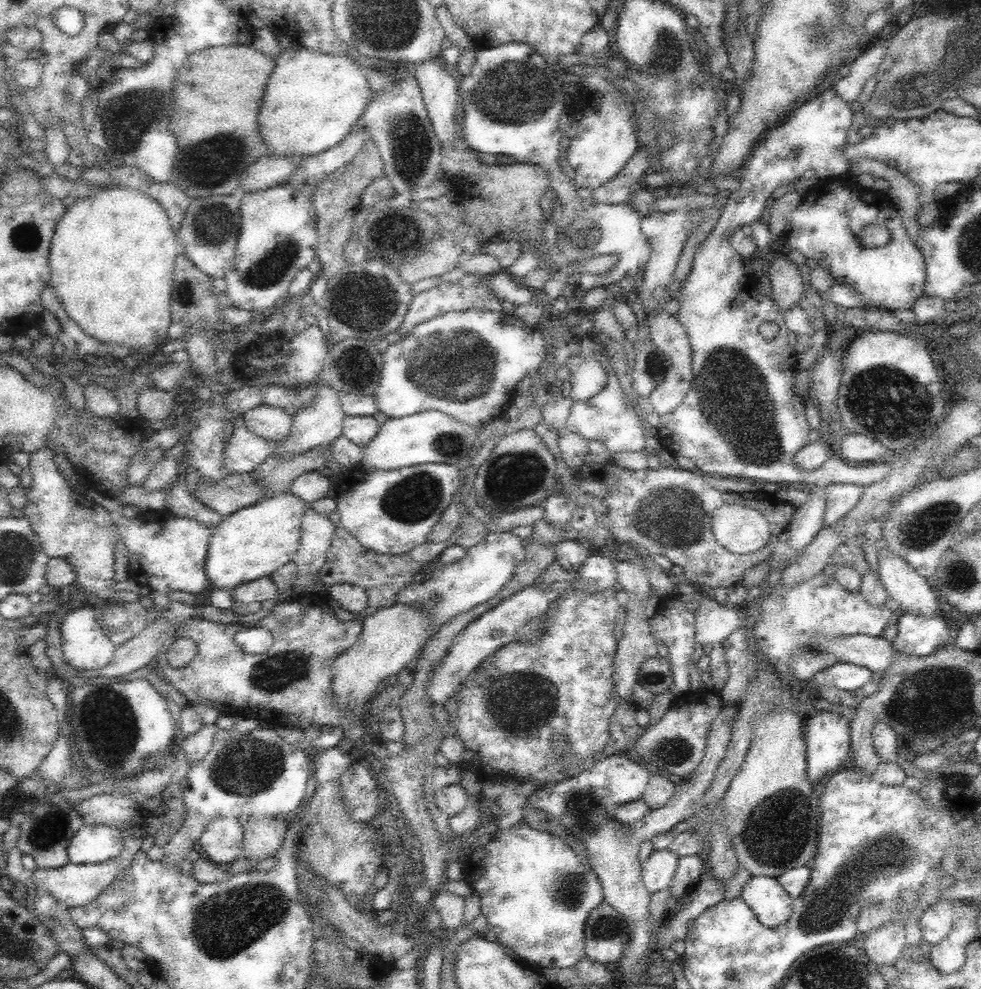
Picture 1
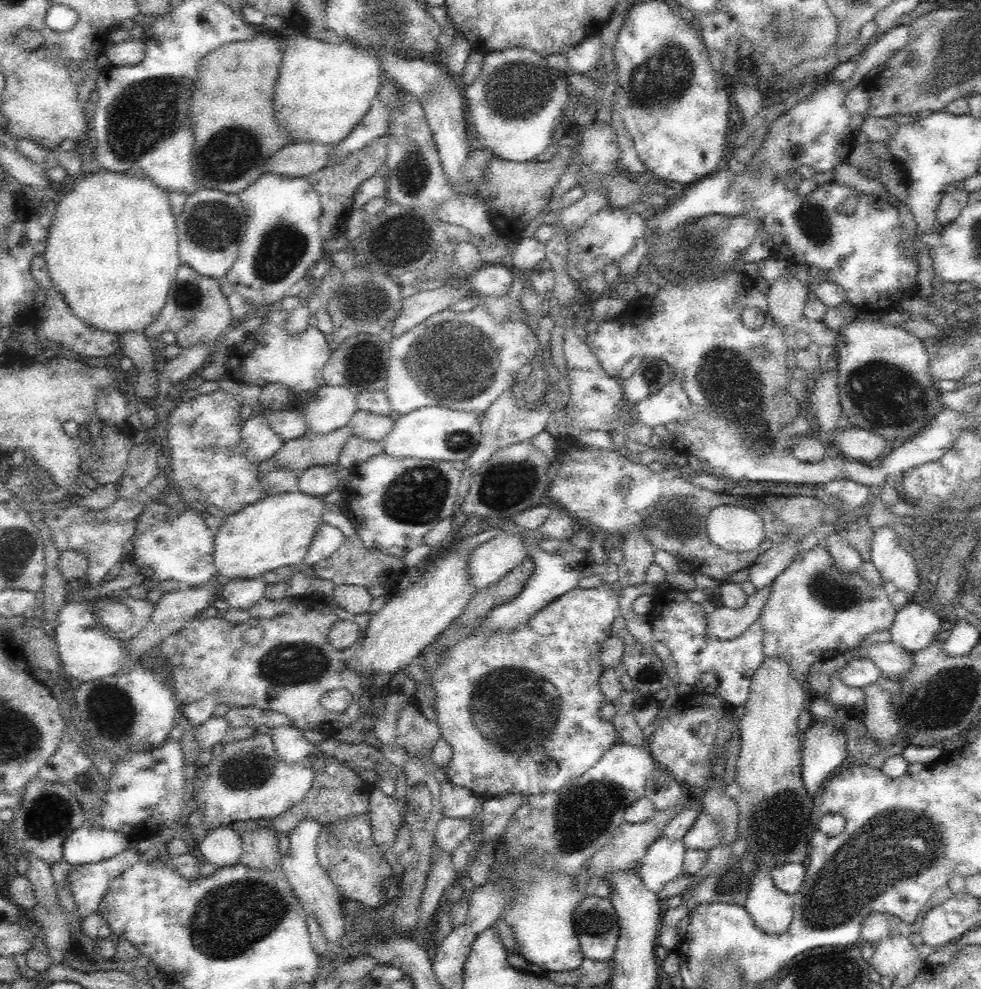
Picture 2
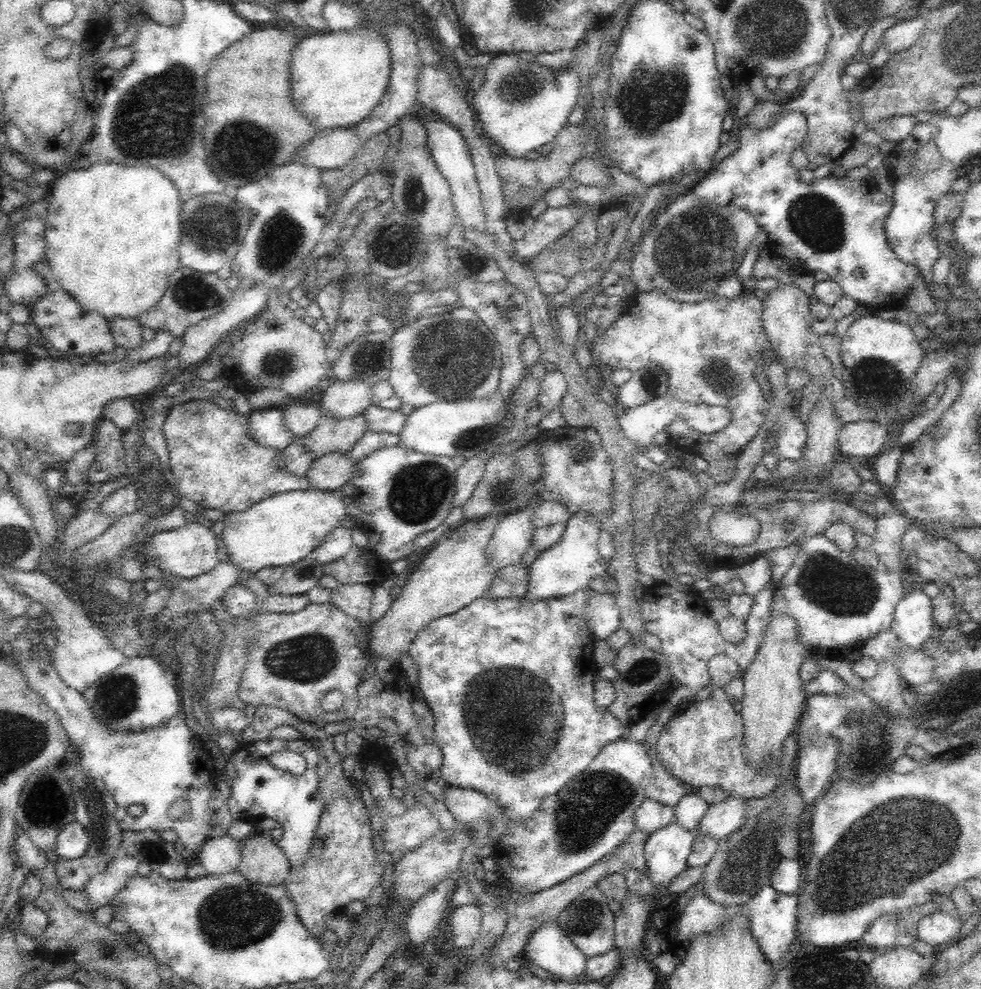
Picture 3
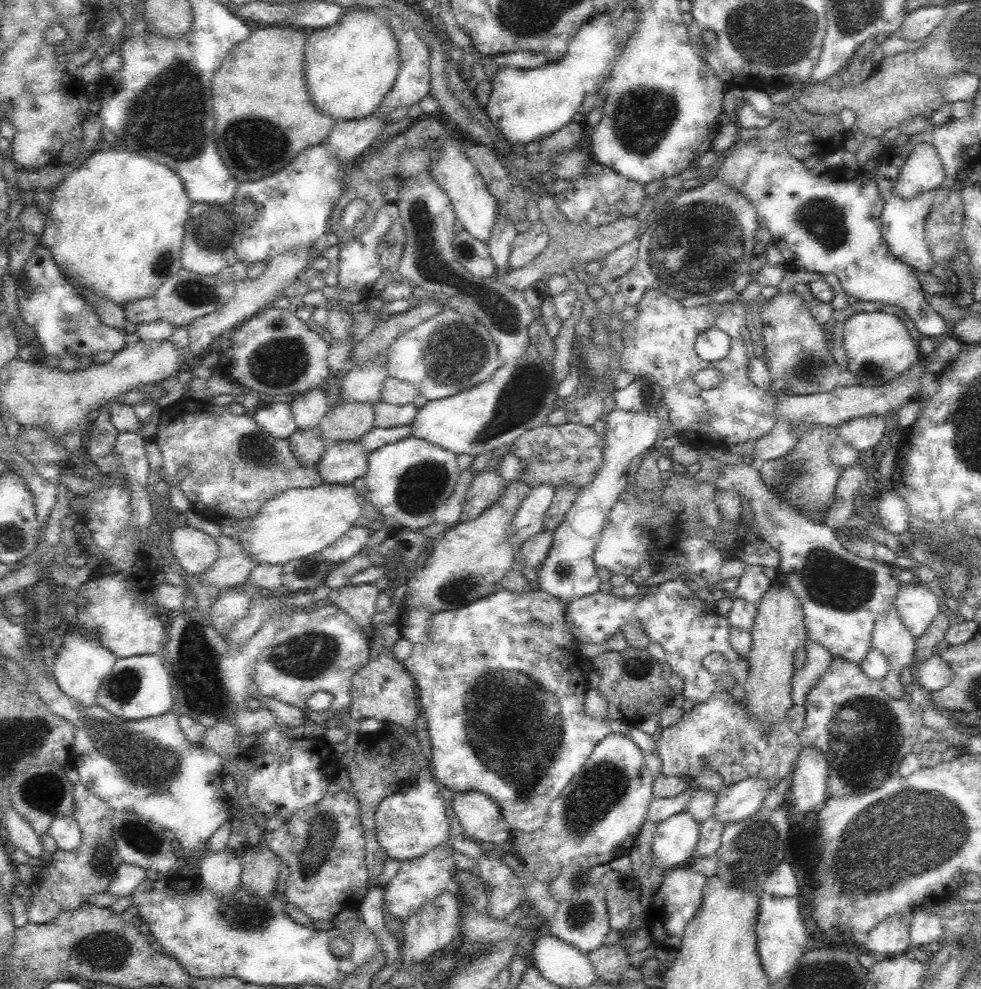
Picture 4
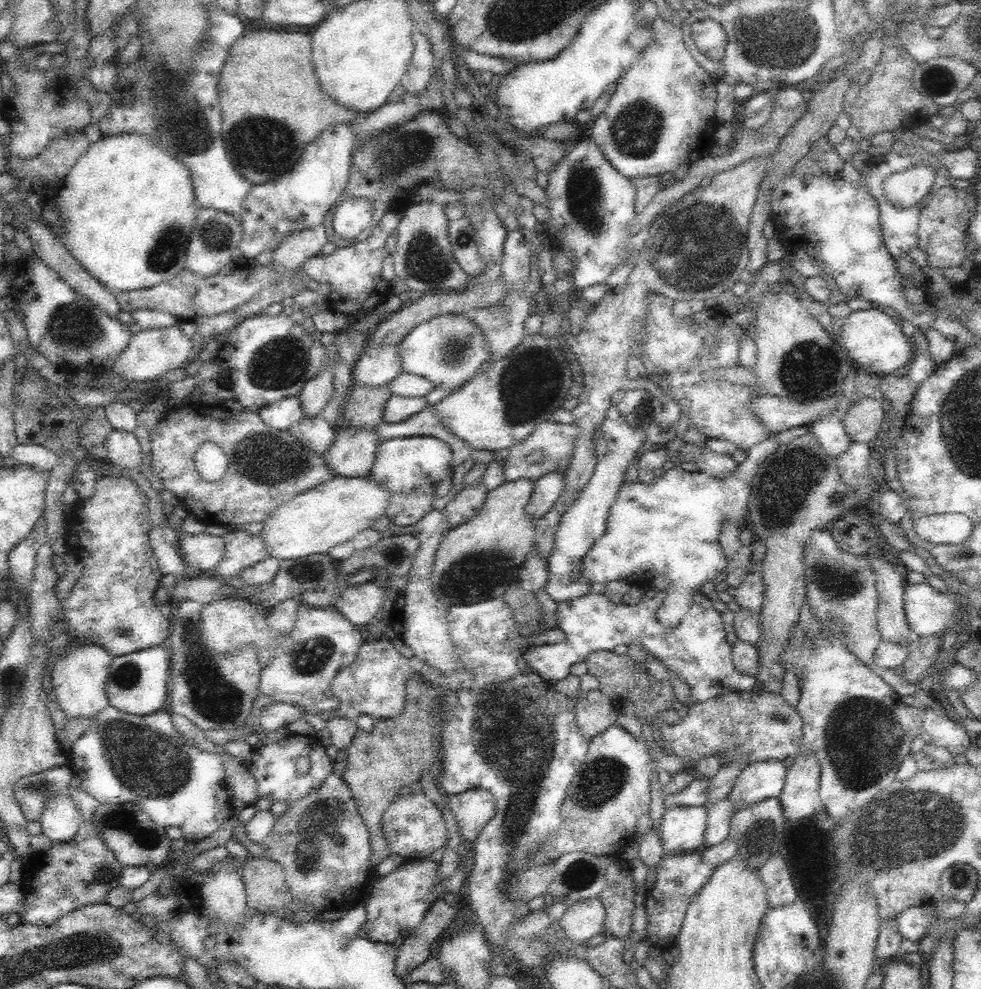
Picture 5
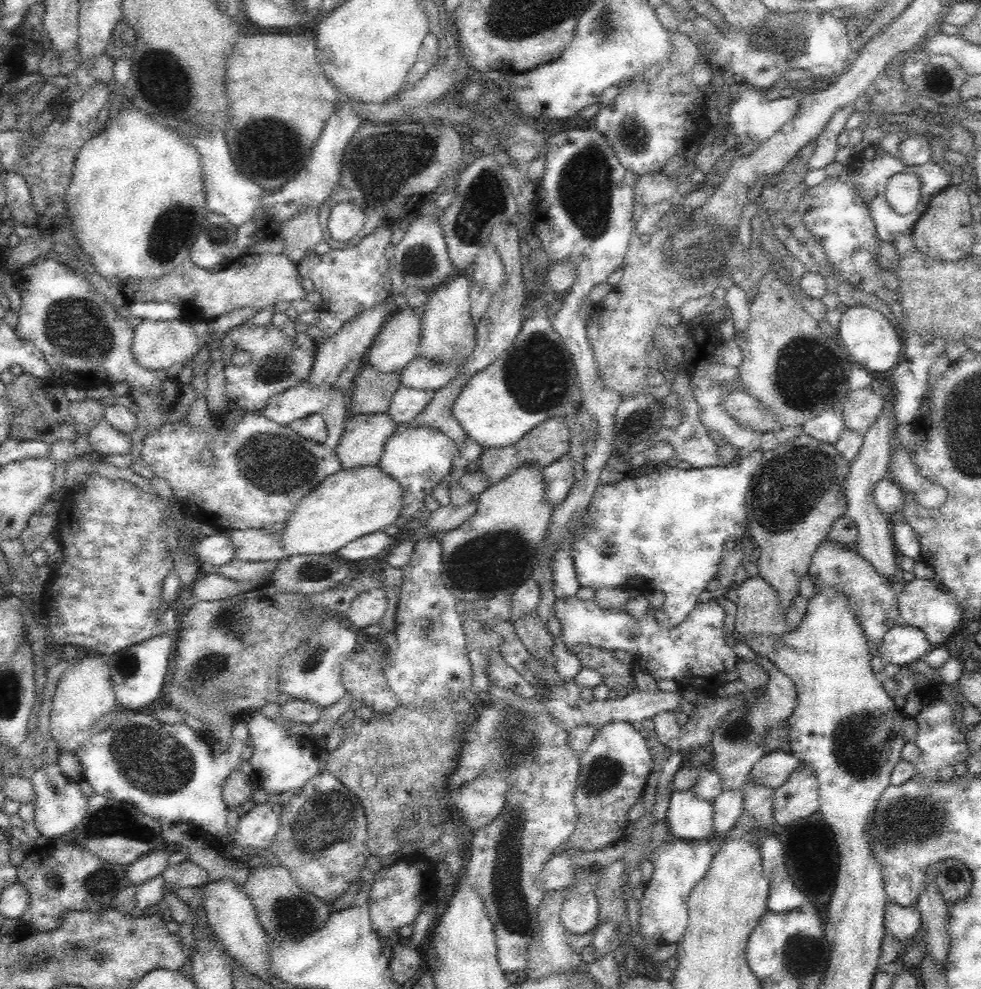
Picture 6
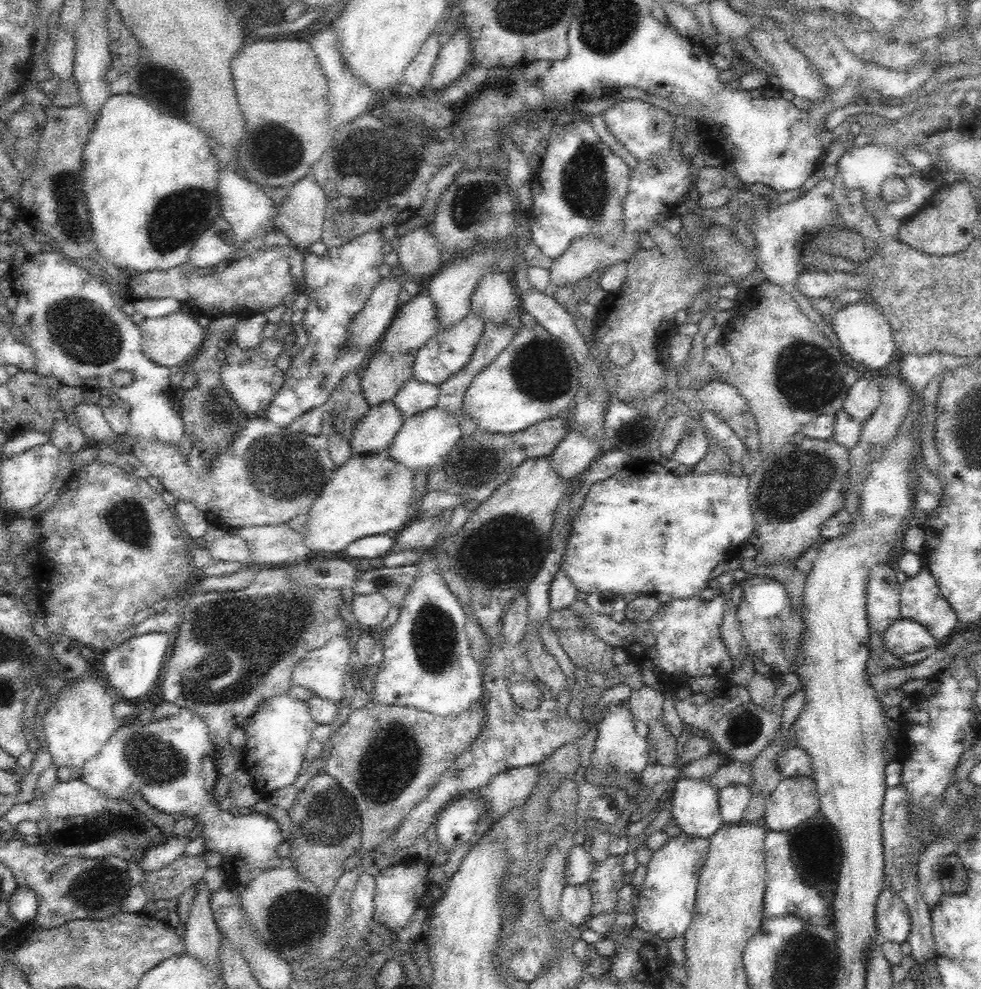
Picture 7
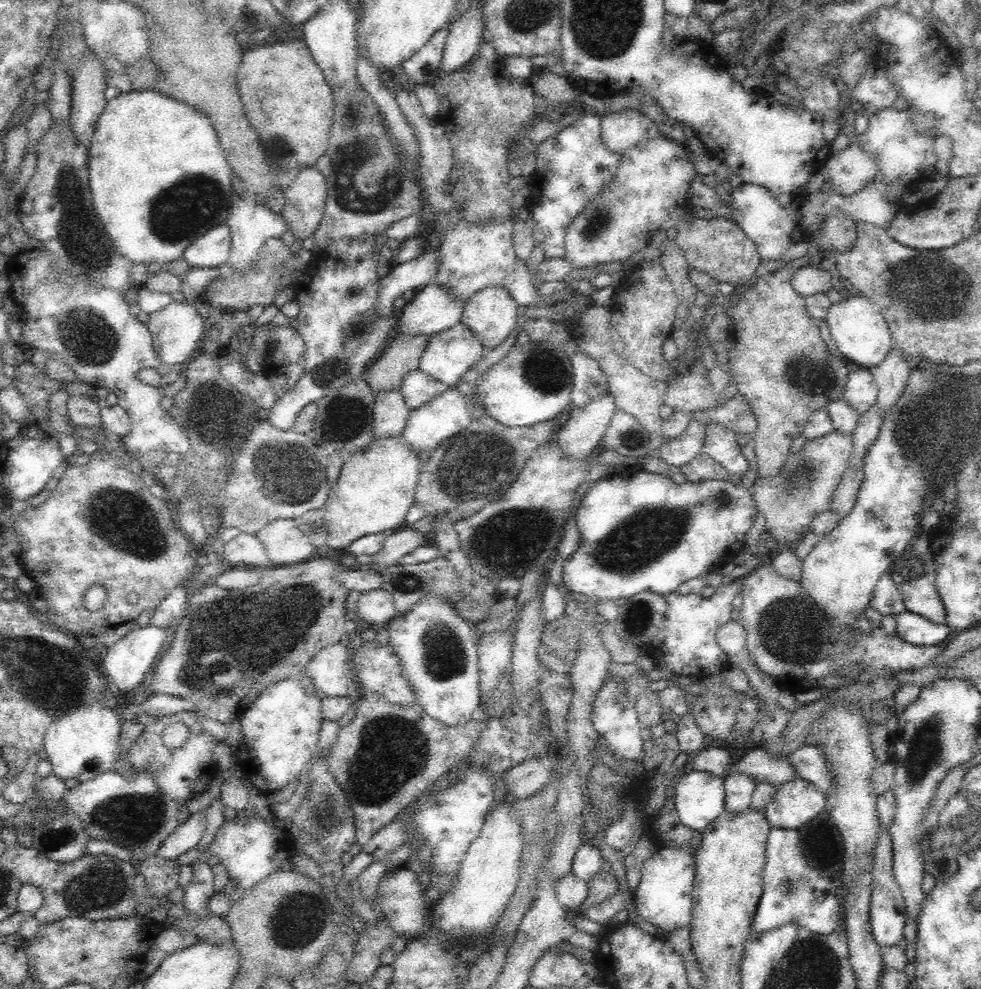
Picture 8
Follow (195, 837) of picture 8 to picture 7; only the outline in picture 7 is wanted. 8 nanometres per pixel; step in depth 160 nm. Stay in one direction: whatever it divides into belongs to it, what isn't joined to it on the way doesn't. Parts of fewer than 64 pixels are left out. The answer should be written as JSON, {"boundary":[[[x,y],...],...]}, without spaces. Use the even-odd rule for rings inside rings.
{"boundary":[[[187,836],[172,837],[166,843],[156,846],[156,848],[142,851],[137,858],[138,864],[144,869],[144,872],[152,872],[164,868],[174,862],[180,855],[184,855],[184,850],[188,843]]]}

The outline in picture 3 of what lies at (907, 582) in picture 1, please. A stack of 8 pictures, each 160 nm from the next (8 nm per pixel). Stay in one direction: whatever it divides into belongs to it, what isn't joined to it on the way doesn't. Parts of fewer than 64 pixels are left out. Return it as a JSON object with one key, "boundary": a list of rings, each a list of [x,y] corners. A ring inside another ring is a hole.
{"boundary":[[[898,510],[882,514],[875,520],[877,528],[874,532],[872,550],[888,571],[900,573],[902,559],[900,559],[901,538],[912,522]]]}

